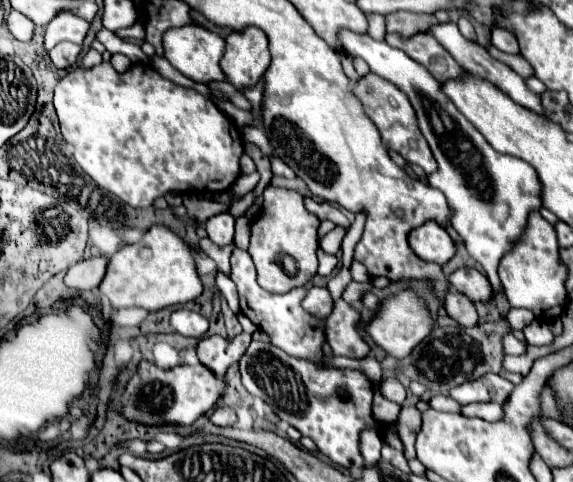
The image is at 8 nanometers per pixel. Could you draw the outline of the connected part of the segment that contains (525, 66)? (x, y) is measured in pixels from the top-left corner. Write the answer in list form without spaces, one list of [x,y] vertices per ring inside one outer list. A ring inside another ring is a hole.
[[[489,42],[488,45],[488,52],[494,59],[503,62],[524,79],[530,77],[534,73],[530,64],[522,58],[520,54],[514,55],[499,51],[491,42]]]

